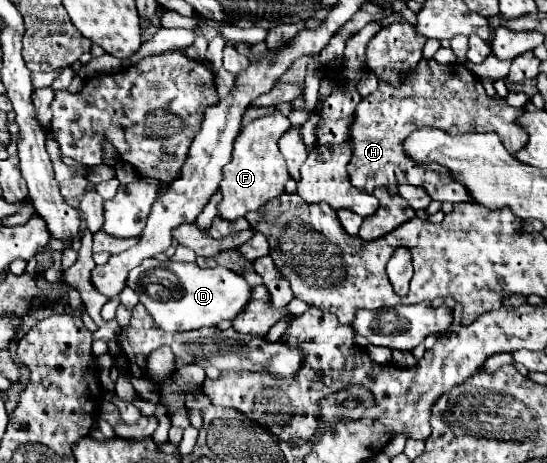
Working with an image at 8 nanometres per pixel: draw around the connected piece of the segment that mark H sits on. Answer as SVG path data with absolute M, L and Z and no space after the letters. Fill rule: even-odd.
M421 59L417 69L403 81L401 89L393 89L387 83L379 81L379 89L365 97L355 111L355 119L349 131L349 143L353 145L353 157L347 165L351 185L359 191L373 193L375 187L389 187L411 183L427 189L431 199L461 203L471 201L465 187L451 179L441 165L415 165L403 151L403 139L421 129L437 127L447 133L487 133L495 131L501 139L521 139L517 145L527 143L527 133L515 123L521 115L519 109L509 107L501 97L487 97L481 81L465 65L439 65L435 59ZM423 85L423 89L421 89Z

